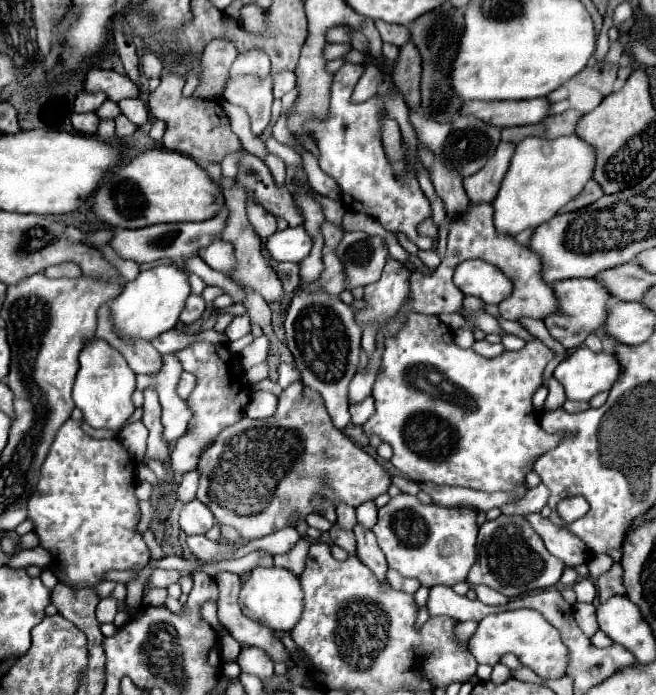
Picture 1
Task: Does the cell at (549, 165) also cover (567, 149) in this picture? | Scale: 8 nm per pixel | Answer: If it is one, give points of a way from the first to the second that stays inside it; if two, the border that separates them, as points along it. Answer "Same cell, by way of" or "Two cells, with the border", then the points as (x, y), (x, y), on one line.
Same cell, by way of (560, 158)

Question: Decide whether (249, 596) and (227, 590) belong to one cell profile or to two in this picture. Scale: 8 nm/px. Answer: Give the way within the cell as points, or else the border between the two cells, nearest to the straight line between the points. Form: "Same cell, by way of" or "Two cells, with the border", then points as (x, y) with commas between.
Two cells, with the border (242, 583), (241, 591), (238, 595), (238, 605), (241, 607), (241, 610), (244, 611), (246, 617), (265, 625), (276, 634)

